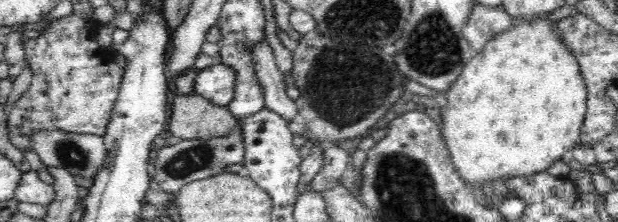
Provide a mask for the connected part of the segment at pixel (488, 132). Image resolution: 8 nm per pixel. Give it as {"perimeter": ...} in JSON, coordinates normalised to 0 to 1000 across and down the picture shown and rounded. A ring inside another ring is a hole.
{"perimeter":[[[864,72],[864,81],[850,81],[845,108],[832,108],[819,126],[812,144],[804,144],[798,176],[773,234],[751,297],[744,342],[731,374],[723,405],[723,464],[712,491],[715,518],[717,626],[723,644],[725,676],[730,680],[730,725],[736,743],[736,761],[743,770],[749,806],[761,824],[788,824],[799,806],[812,797],[830,797],[832,788],[858,788],[867,784],[869,770],[882,770],[896,739],[900,721],[908,721],[916,685],[922,685],[932,649],[939,644],[939,577],[945,554],[945,532],[951,495],[950,423],[951,387],[948,356],[943,351],[942,311],[939,311],[937,261],[924,216],[919,216],[917,180],[906,189],[900,162],[900,135],[893,135],[890,90],[883,90],[880,72]]]}

